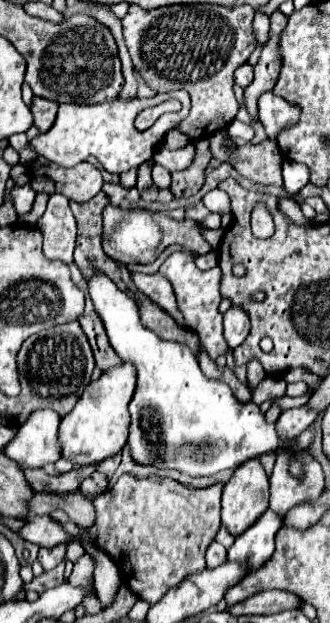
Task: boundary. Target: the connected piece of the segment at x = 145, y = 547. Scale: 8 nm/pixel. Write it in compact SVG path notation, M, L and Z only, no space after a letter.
M122 474L118 482L102 492L100 496L92 498L96 520L90 528L82 528L78 538L80 542L90 542L106 552L114 564L118 566L124 584L140 598L150 604L156 604L170 588L178 586L186 576L192 572L200 572L206 568L204 554L210 542L214 542L220 530L220 498L222 498L224 482L206 486L206 488L192 488L180 484L174 478L136 478L134 474Z

